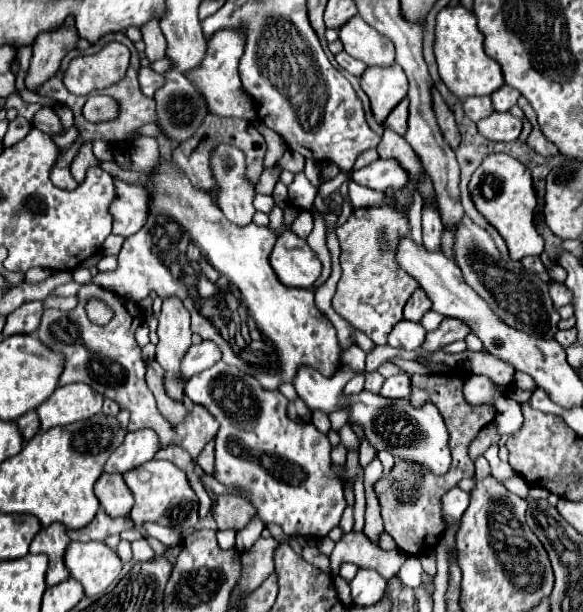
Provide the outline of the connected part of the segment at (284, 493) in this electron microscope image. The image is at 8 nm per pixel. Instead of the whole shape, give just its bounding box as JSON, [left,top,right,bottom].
[187,361,345,539]

